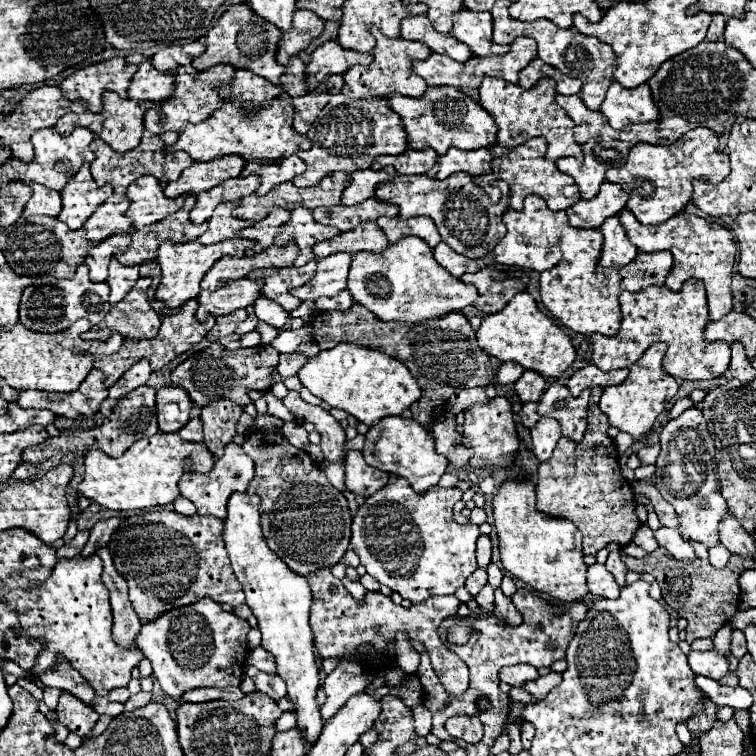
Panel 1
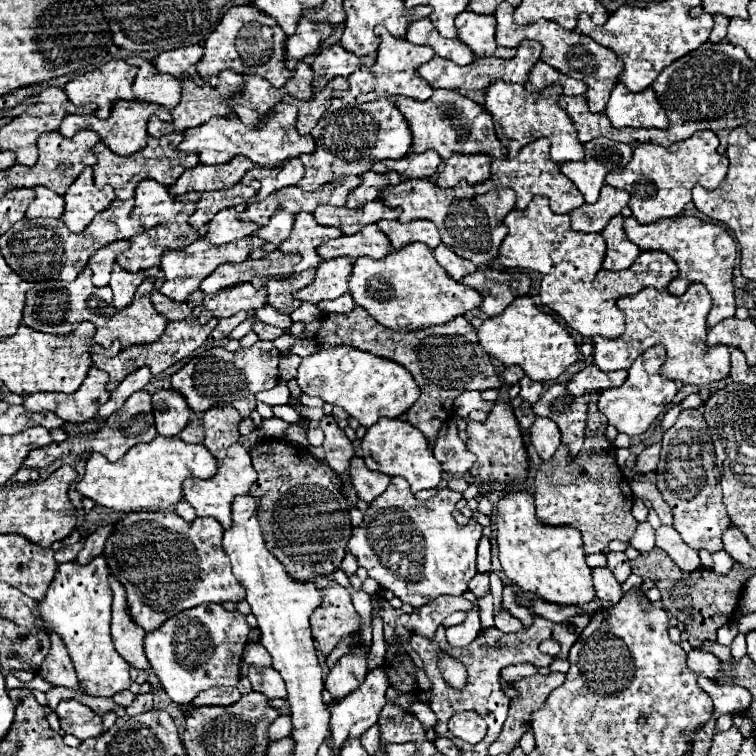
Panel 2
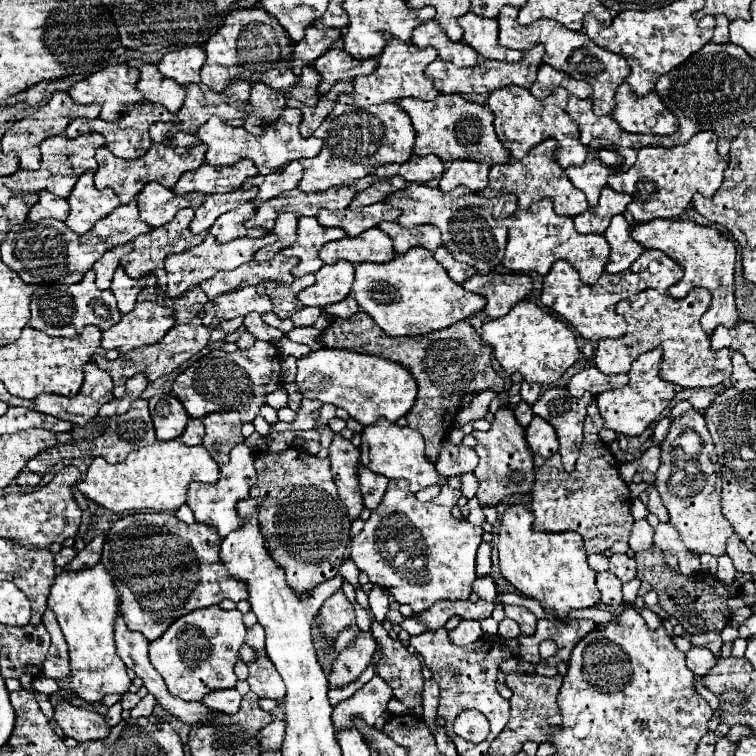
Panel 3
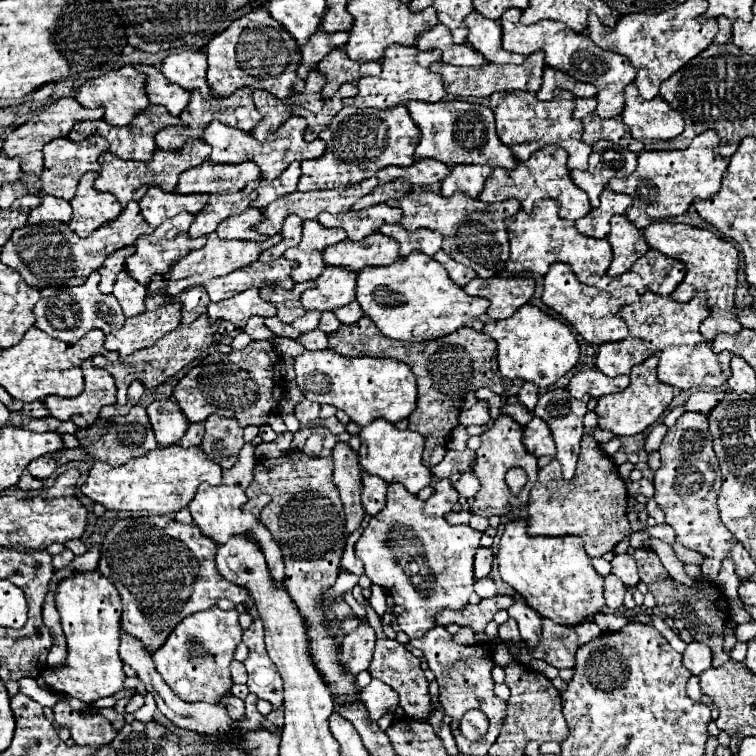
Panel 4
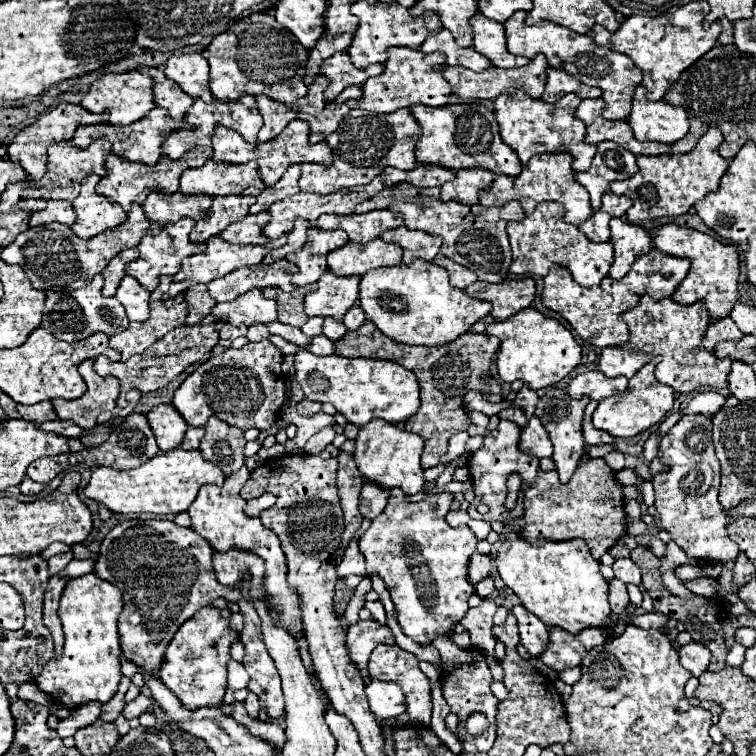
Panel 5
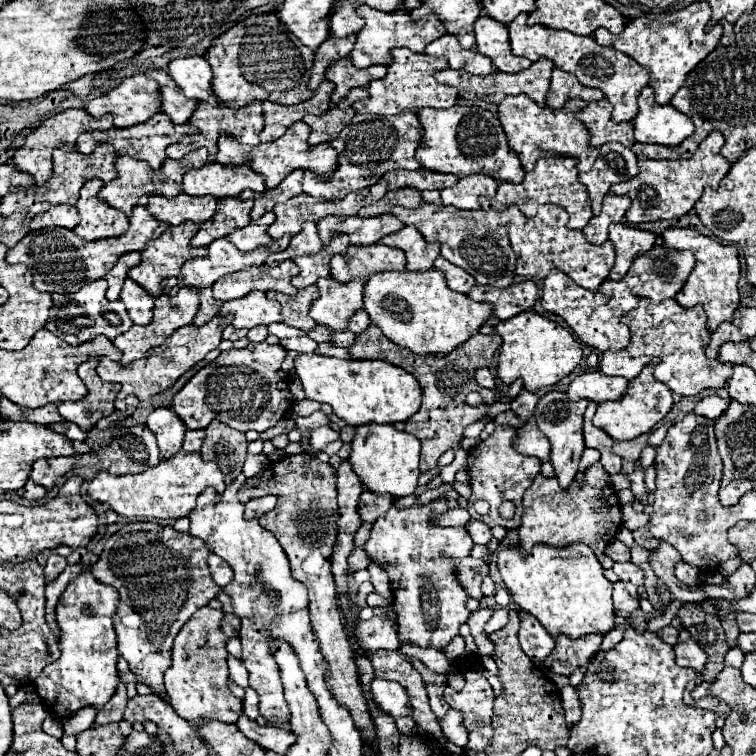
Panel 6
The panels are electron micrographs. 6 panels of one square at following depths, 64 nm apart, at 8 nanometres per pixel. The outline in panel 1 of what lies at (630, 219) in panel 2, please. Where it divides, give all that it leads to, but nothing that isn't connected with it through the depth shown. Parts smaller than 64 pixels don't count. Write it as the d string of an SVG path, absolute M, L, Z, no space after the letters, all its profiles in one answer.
M626 208L622 212L618 212L618 218L620 218L628 238L640 252L656 252L656 250L672 252L674 266L666 278L666 286L670 286L670 290L678 292L688 278L698 278L706 286L711 321L720 320L722 316L733 310L730 280L733 276L736 244L734 244L732 234L724 226L720 226L718 222L712 222L708 218L700 218L700 216L692 216L692 214L678 214L670 220L666 220L664 224L646 226L646 224L640 224L636 220L636 216Z

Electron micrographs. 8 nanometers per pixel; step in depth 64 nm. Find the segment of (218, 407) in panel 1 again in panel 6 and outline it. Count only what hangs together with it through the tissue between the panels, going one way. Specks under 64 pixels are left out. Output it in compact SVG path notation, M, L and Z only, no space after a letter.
M212 420L206 428L200 456L206 462L218 464L226 480L232 480L232 476L238 476L242 472L242 464L246 460L246 446L248 442L244 438L244 432L232 430L226 424Z

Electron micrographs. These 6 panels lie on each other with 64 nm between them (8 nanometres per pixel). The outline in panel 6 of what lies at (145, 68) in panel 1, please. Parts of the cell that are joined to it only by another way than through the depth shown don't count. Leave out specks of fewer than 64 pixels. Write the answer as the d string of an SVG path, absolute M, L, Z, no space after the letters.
M146 70L148 78L154 78L160 86L160 98L162 98L162 110L170 116L172 122L184 124L192 116L196 108L196 100L190 100L180 92L180 88L174 84L174 80L166 74L166 70Z

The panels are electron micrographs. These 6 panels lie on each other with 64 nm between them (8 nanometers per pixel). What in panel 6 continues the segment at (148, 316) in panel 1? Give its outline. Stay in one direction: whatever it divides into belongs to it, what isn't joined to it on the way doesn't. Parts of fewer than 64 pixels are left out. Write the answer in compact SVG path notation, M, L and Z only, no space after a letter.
M180 288L180 292L176 296L172 296L172 298L170 296L164 296L162 302L158 302L154 306L154 318L152 318L150 324L146 324L146 326L136 326L134 324L128 332L124 332L118 338L114 338L112 344L122 352L120 364L130 364L132 360L136 360L140 356L146 356L146 352L150 348L162 344L164 338L168 338L176 328L190 324L192 318L194 318L194 314L196 314L196 310L198 310L198 304L200 302L198 302L198 296L196 296L196 290L194 288Z

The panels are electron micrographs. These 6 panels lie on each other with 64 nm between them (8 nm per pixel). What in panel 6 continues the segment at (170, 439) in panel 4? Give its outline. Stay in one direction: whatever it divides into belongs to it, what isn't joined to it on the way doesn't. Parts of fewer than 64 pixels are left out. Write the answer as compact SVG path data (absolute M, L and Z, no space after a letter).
M154 408L146 420L146 426L156 436L158 448L164 458L174 456L182 448L186 426L172 408Z

